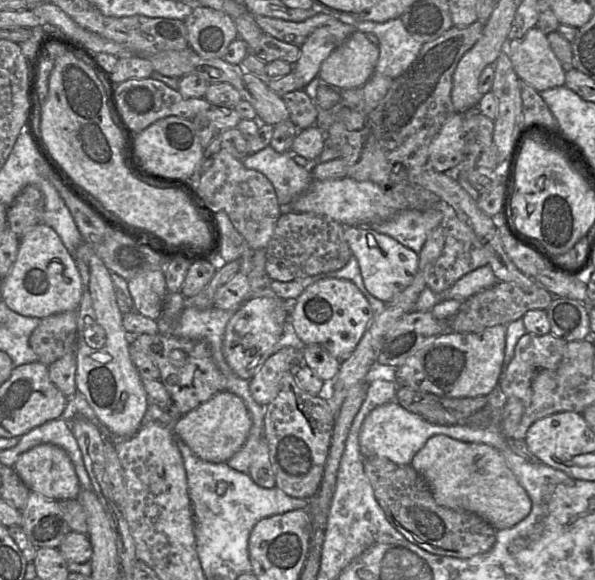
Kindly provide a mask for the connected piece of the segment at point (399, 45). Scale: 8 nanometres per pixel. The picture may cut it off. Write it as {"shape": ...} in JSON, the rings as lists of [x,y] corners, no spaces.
{"shape":[[[399,18],[382,23],[362,21],[355,26],[357,31],[373,34],[378,40],[379,57],[374,73],[392,79],[409,68],[423,44],[406,30]]]}

